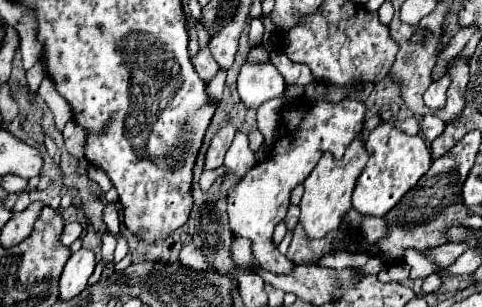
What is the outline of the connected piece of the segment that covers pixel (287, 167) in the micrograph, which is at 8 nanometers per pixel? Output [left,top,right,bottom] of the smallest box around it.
[228,99,366,275]

